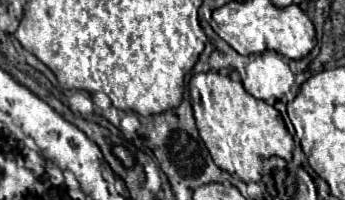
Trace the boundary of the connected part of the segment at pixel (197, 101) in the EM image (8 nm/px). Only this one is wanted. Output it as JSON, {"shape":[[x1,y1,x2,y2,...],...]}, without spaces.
{"shape":[[218,72,194,74,190,80,190,97,196,126,204,140,212,160,226,172,234,172,242,182,260,182,256,170,262,158,280,156,286,162,292,160,294,140,286,130,280,112,264,100,252,98,242,82,230,80,230,76]]}

